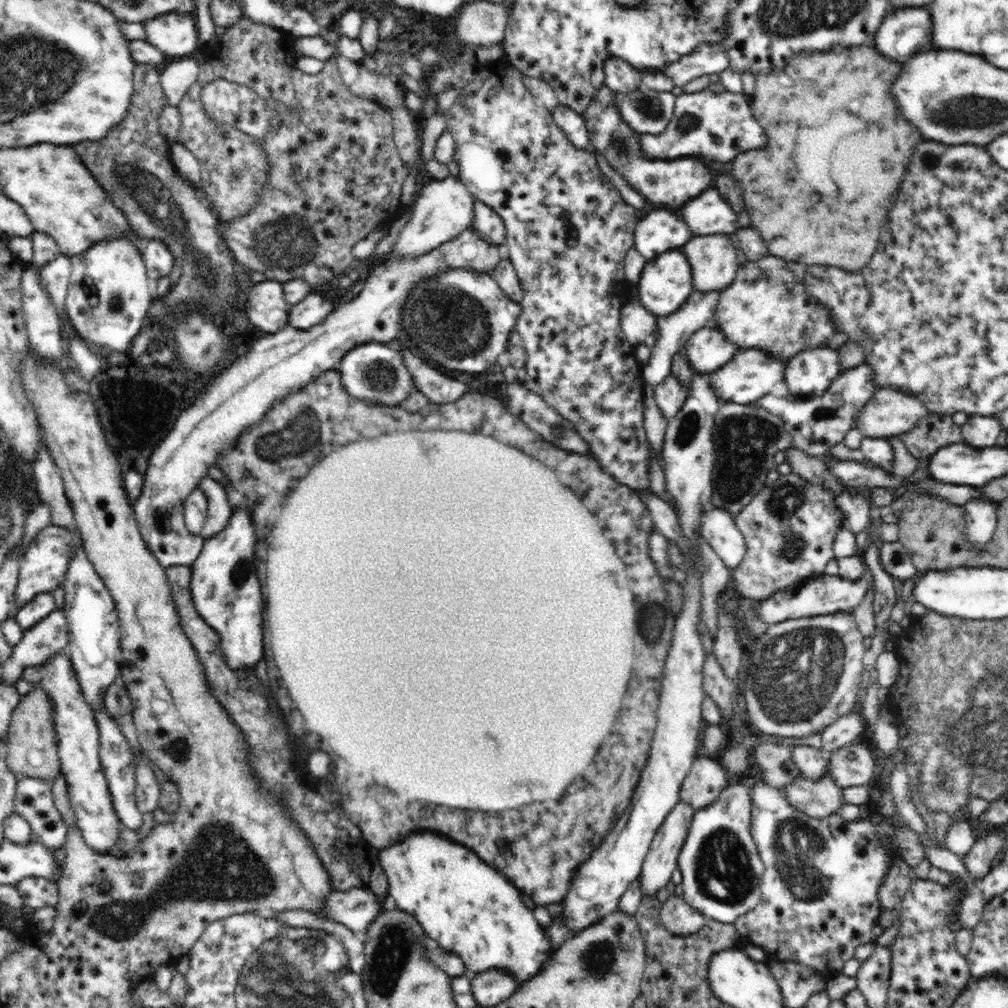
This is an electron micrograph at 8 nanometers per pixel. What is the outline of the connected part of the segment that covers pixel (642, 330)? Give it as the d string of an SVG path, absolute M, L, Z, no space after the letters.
M638 296L622 307L620 326L631 345L638 346L644 343L646 336L655 331L655 325L656 316L642 305Z

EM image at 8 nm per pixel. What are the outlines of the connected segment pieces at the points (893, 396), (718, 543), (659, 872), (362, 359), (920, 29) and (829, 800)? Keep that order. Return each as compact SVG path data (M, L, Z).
M880 387L858 412L853 426L858 427L864 437L885 439L908 432L928 415L926 406L916 395Z
M712 506L702 516L701 535L727 567L736 568L742 562L746 552L746 540L742 532L736 527L732 514Z
M680 800L670 811L670 814L666 815L664 822L658 827L639 876L643 895L648 895L648 897L655 896L656 892L665 888L666 883L670 880L672 872L677 868L677 858L688 834L695 811L690 803Z
M358 344L342 356L337 371L346 392L358 400L376 400L396 406L414 392L414 380L402 362L402 354L392 350L390 344Z
M925 7L893 9L880 24L875 48L887 58L905 63L931 46L932 18Z
M829 774L817 781L810 781L802 776L786 784L781 790L782 797L786 797L792 807L812 818L830 816L842 806L849 808L842 797L843 788L834 784L834 779Z

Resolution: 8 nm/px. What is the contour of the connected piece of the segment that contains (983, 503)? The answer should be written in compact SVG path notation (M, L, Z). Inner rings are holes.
M985 495L982 498L974 498L968 504L964 504L965 522L967 525L967 544L976 549L990 544L994 530L997 526L997 512L995 502Z

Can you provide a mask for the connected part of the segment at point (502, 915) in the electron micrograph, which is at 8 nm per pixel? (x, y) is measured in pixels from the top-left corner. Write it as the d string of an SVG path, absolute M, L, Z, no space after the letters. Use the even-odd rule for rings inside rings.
M412 832L391 847L375 852L385 872L388 895L394 898L397 908L406 911L420 923L430 943L462 958L469 977L478 976L486 970L508 972L519 986L538 976L552 958L552 941L546 937L541 926L522 901L522 892L488 862L476 856L466 846L454 844L444 836L432 832Z

